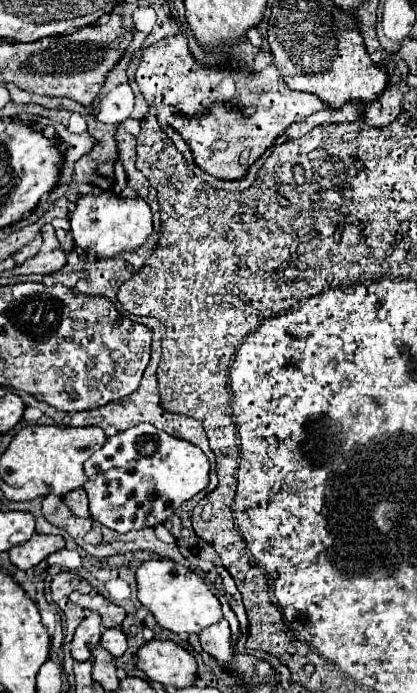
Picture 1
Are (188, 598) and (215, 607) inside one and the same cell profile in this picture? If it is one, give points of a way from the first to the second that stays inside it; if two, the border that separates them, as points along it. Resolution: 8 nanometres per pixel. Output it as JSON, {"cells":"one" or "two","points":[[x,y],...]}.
{"cells":"one","points":[[200,603]]}

